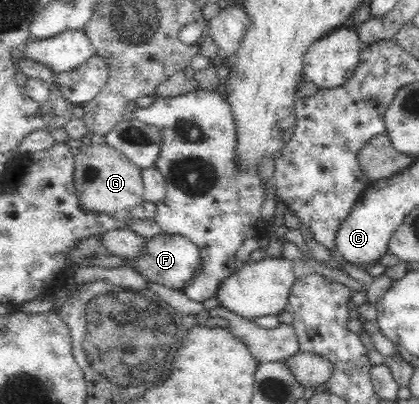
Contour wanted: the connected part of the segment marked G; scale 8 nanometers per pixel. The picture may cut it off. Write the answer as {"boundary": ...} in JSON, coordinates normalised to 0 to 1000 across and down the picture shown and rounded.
{"boundary":[[[253,354],[203,356],[191,366],[191,379],[179,386],[174,448],[189,507],[205,525],[246,525],[263,532],[282,520],[315,525],[317,515],[341,498],[337,418],[315,408],[284,371]]]}

